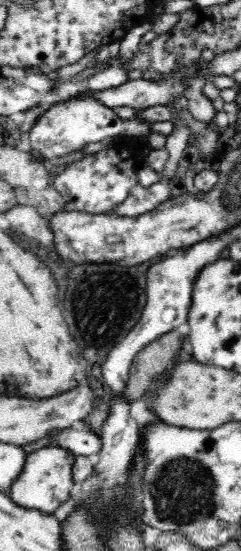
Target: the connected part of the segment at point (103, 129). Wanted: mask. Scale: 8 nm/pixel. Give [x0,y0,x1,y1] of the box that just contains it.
[30,87,153,161]

